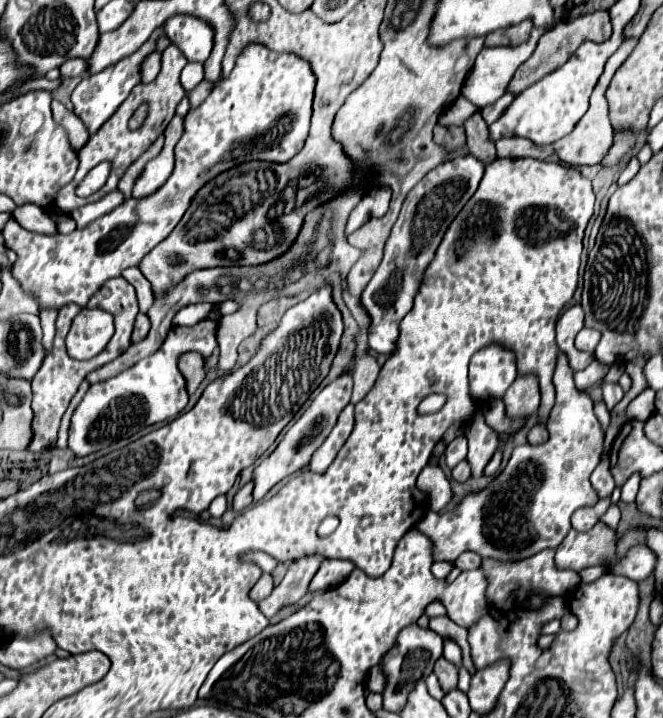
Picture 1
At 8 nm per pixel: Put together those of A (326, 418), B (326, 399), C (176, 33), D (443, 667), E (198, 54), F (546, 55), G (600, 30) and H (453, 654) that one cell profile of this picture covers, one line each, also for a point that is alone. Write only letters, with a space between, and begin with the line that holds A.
A B
C E
D
F G
H

